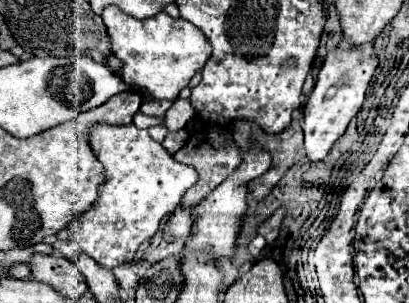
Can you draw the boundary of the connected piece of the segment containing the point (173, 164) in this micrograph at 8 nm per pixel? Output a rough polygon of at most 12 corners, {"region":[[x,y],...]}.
{"region":[[134,124],[90,128],[108,182],[56,234],[114,268],[156,234],[194,166]]}

